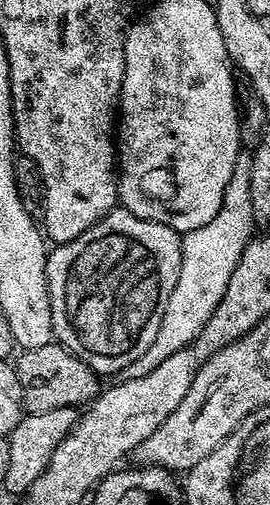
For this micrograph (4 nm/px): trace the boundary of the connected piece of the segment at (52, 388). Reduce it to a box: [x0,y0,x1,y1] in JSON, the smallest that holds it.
[16,343,100,413]

